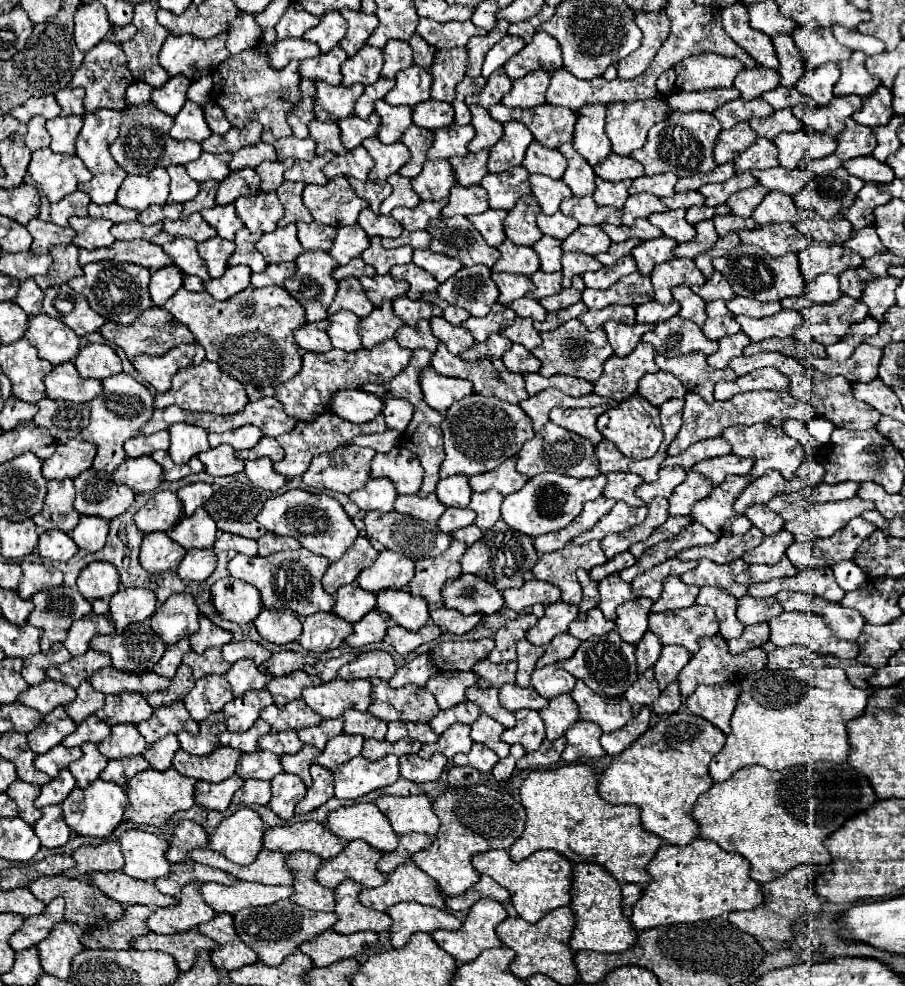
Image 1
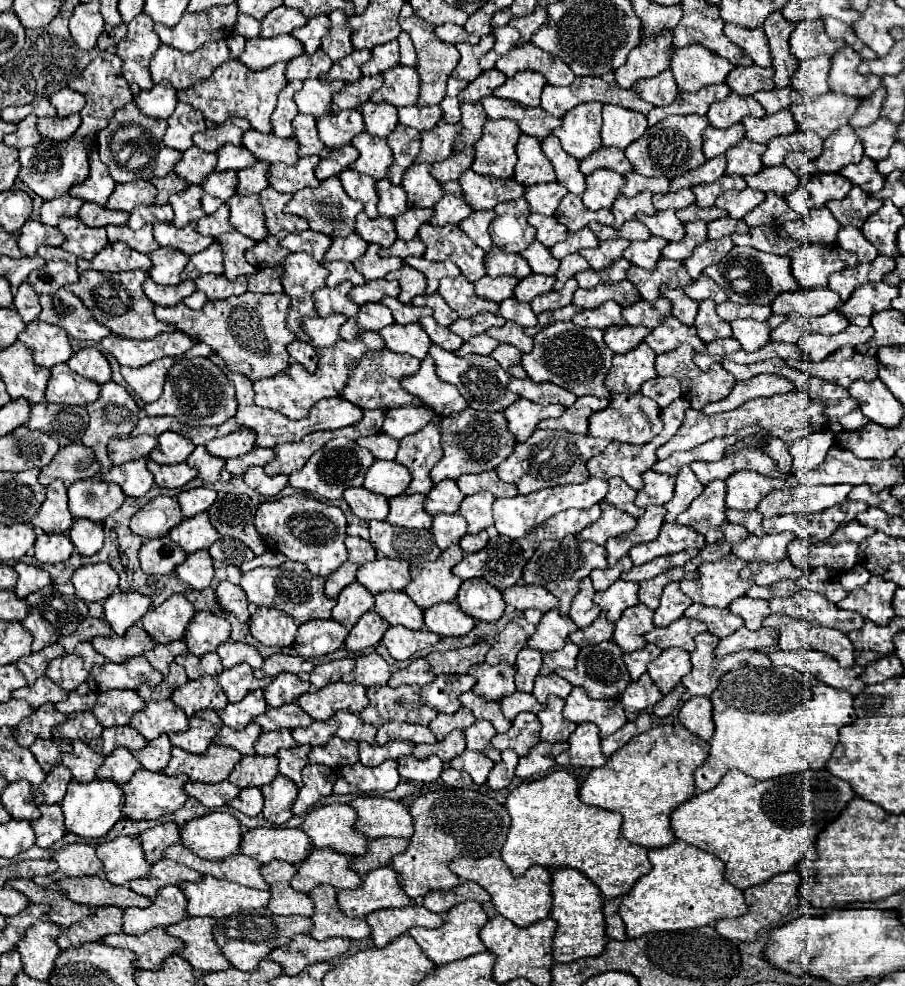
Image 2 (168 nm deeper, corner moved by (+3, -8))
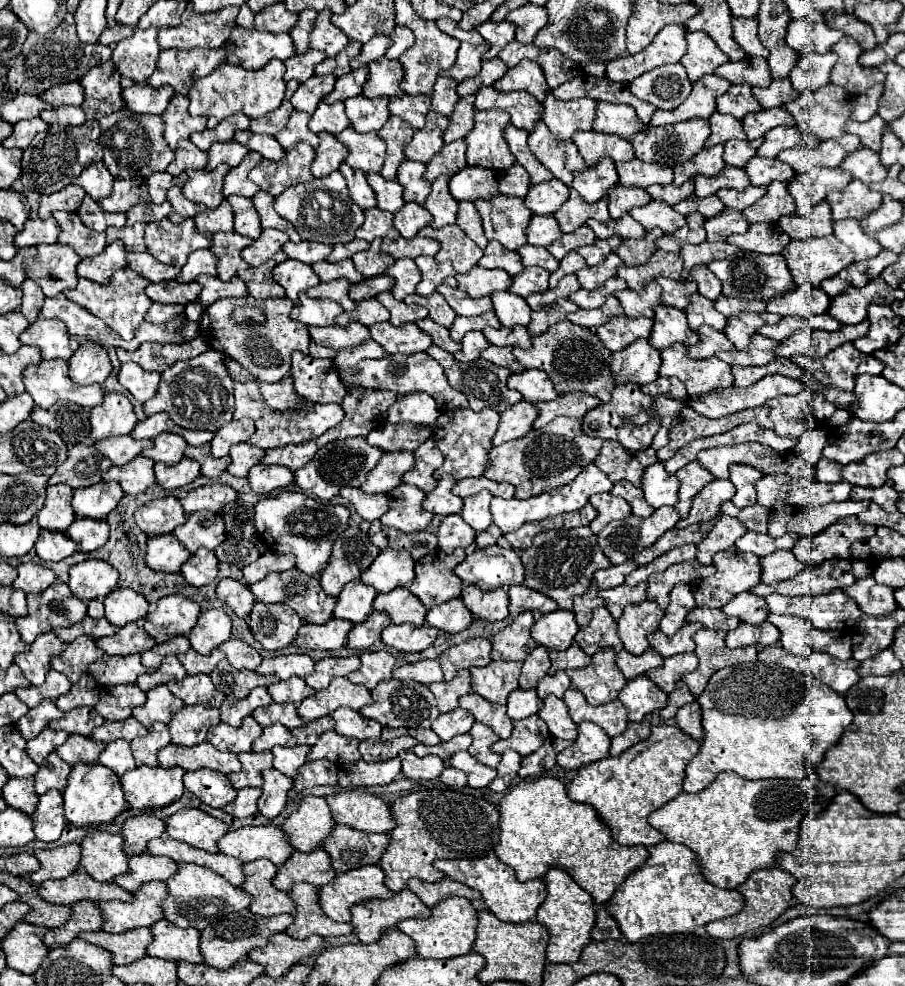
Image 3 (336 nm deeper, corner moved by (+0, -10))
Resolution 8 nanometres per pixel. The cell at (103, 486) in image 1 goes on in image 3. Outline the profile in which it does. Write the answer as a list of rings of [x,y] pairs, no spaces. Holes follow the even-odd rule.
[[[98,482],[94,486],[74,490],[72,508],[74,508],[76,516],[106,520],[106,516],[118,506],[122,496],[124,496],[124,492],[118,484]]]

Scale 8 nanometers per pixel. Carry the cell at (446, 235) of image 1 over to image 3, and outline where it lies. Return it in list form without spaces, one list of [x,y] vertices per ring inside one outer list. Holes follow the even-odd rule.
[[[456,224],[442,226],[442,228],[426,226],[418,234],[424,238],[436,240],[440,244],[438,254],[434,256],[436,262],[452,260],[458,274],[470,272],[478,264],[478,260],[482,258],[482,250]]]

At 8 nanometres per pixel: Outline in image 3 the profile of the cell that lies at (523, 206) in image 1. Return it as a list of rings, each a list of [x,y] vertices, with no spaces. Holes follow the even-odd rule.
[[[500,194],[498,198],[478,202],[476,208],[482,216],[488,240],[496,240],[508,250],[518,250],[526,244],[526,228],[532,212],[522,198]]]

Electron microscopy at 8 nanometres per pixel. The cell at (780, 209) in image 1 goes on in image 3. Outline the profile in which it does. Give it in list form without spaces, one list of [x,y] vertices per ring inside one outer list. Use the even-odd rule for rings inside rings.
[[[772,182],[766,190],[766,194],[750,208],[744,210],[744,216],[750,224],[766,222],[766,224],[776,224],[782,216],[794,216],[794,200],[790,198],[786,184],[782,182]]]

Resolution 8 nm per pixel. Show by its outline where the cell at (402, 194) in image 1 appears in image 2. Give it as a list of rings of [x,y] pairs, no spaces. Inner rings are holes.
[[[379,180],[375,186],[377,186],[377,196],[379,196],[377,210],[381,216],[395,218],[407,210],[407,196],[403,188],[389,184],[389,180]]]

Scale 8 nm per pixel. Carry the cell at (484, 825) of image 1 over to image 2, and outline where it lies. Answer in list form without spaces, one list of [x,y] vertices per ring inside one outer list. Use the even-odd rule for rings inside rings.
[[[441,788],[415,798],[409,806],[409,812],[413,816],[415,832],[409,838],[407,850],[399,856],[393,856],[391,866],[399,874],[401,888],[411,900],[421,898],[431,890],[449,890],[459,884],[457,874],[447,868],[449,860],[459,856],[499,856],[511,826],[507,808],[475,790]]]

